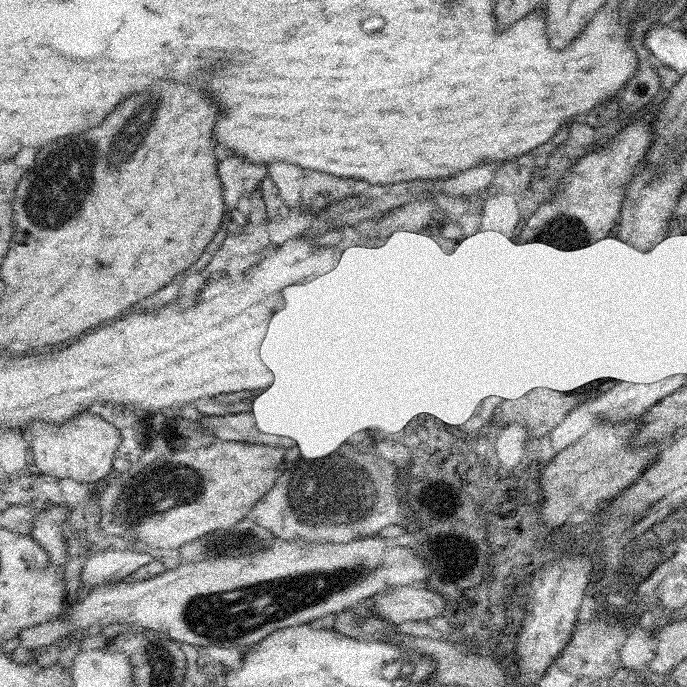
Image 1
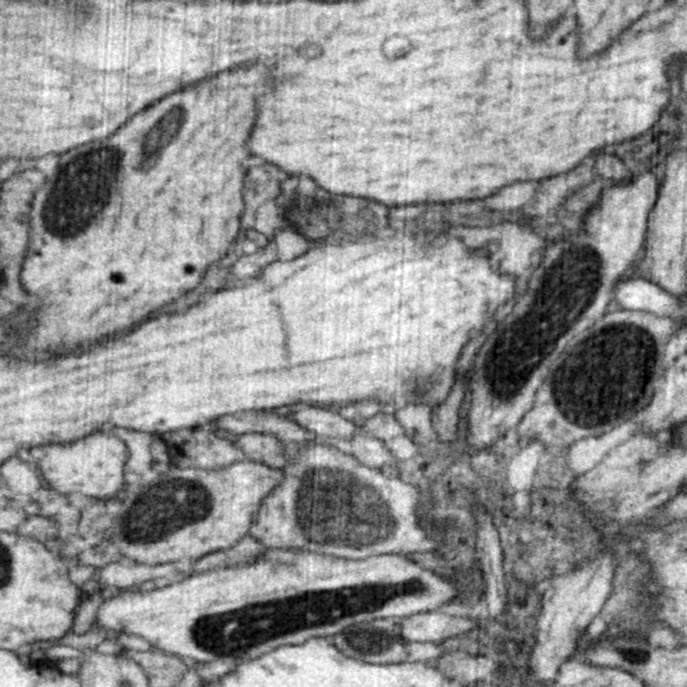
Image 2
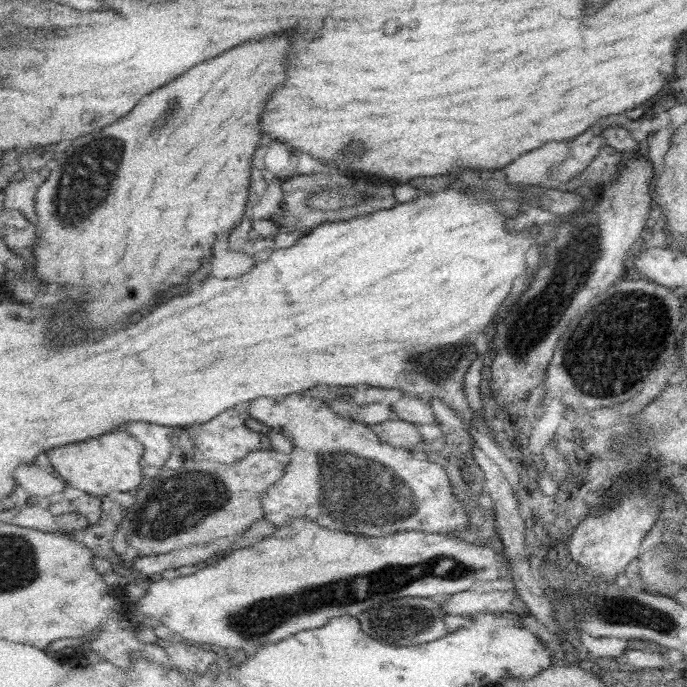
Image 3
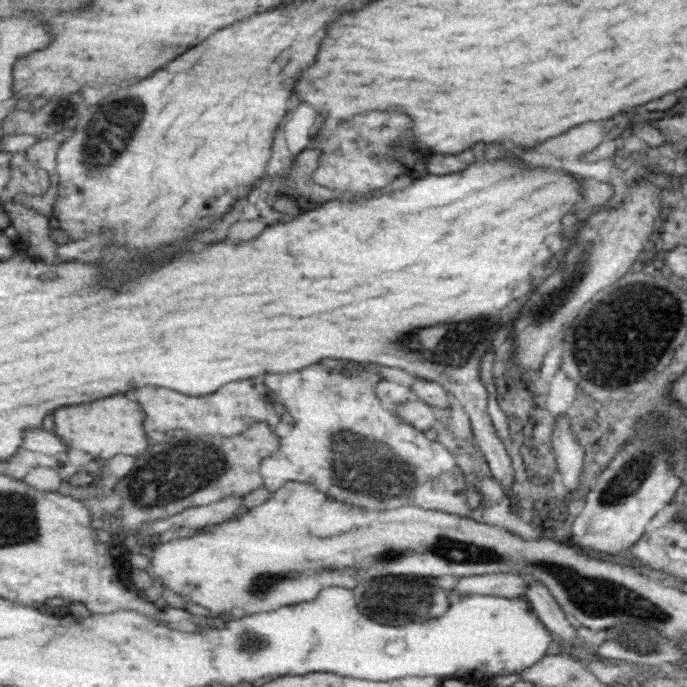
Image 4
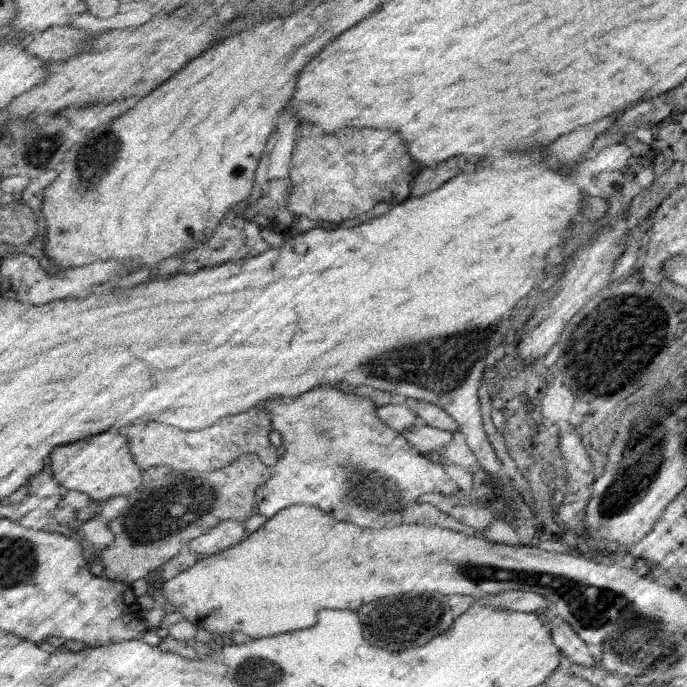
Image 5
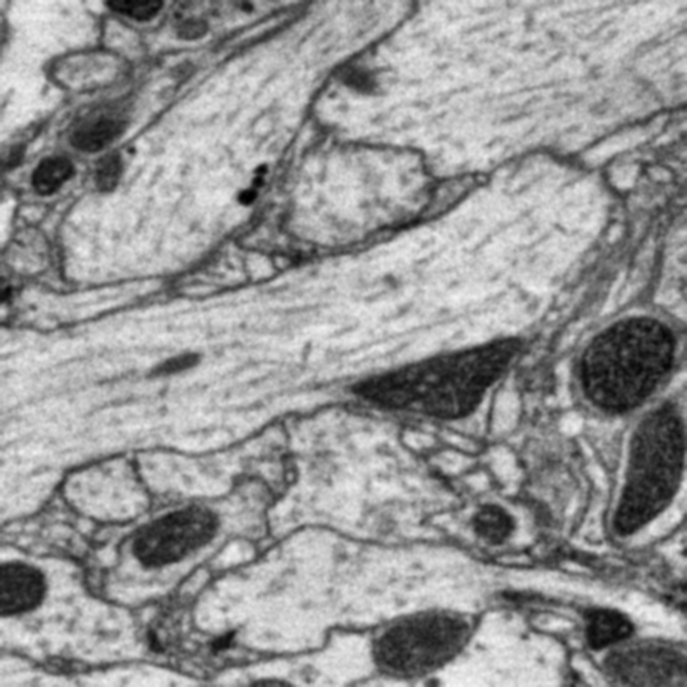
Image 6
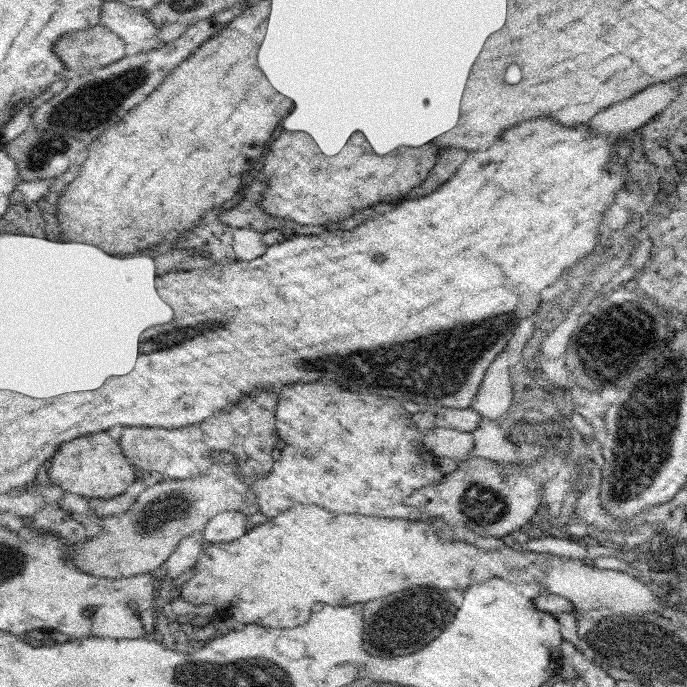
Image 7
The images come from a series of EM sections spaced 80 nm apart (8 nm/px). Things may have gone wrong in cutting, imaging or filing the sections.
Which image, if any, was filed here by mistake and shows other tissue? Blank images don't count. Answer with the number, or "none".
none

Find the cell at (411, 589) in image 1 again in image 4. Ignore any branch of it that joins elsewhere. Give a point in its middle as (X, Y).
(512, 586)

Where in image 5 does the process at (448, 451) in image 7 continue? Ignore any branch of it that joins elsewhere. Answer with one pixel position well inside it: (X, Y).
(426, 439)

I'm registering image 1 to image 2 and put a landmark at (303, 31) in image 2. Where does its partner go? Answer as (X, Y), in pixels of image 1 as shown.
(279, 11)

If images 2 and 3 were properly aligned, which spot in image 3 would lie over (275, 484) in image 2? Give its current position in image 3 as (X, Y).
(294, 469)

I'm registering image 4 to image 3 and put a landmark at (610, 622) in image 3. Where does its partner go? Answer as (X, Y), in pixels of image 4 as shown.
(605, 612)

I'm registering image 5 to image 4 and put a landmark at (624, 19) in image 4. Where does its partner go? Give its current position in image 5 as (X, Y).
(597, 29)

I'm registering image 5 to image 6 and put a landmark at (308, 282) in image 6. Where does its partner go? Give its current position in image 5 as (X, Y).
(298, 259)

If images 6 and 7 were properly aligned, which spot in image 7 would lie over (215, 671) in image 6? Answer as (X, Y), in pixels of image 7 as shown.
(202, 647)

